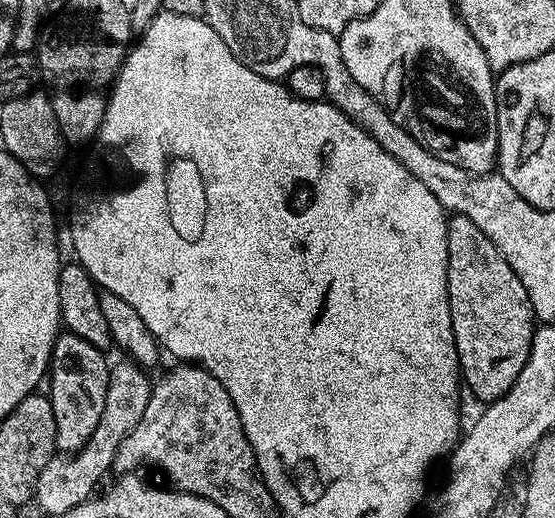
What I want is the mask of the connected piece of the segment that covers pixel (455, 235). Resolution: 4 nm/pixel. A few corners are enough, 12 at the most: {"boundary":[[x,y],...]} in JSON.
{"boundary":[[447,222],[447,293],[464,385],[517,382],[537,327],[481,226]]}

